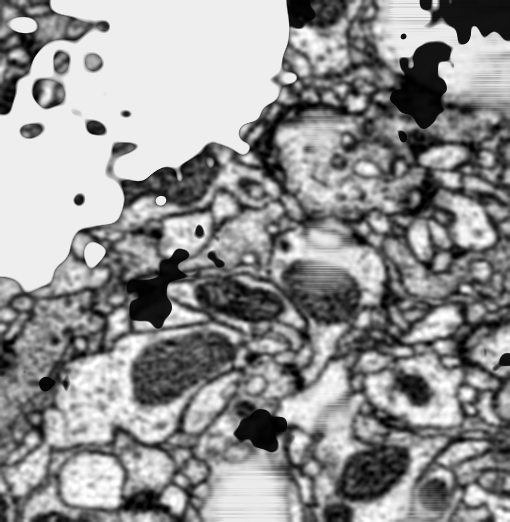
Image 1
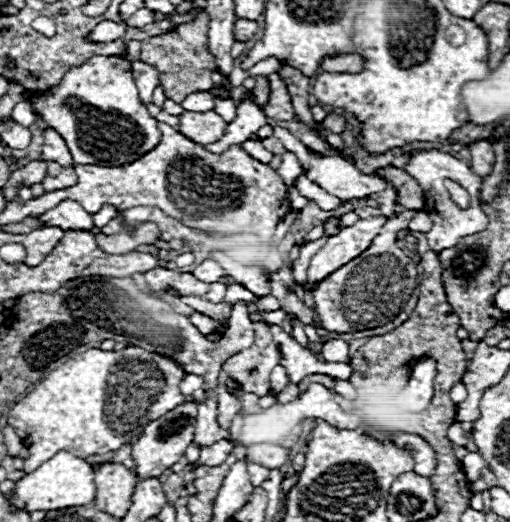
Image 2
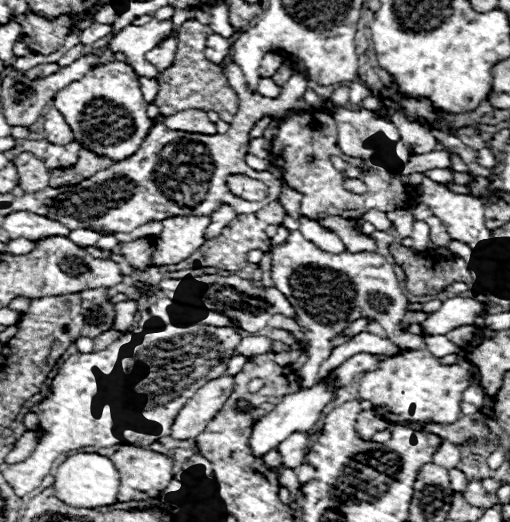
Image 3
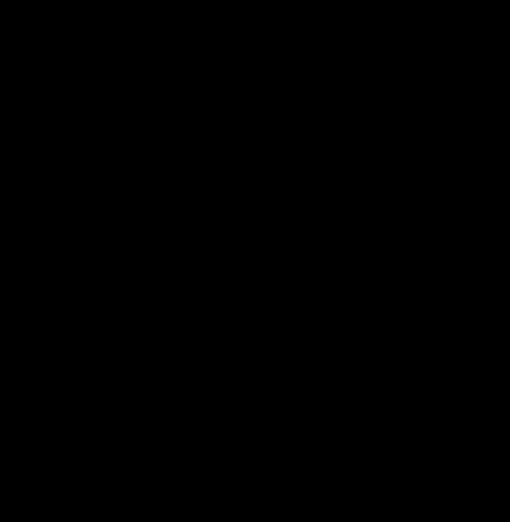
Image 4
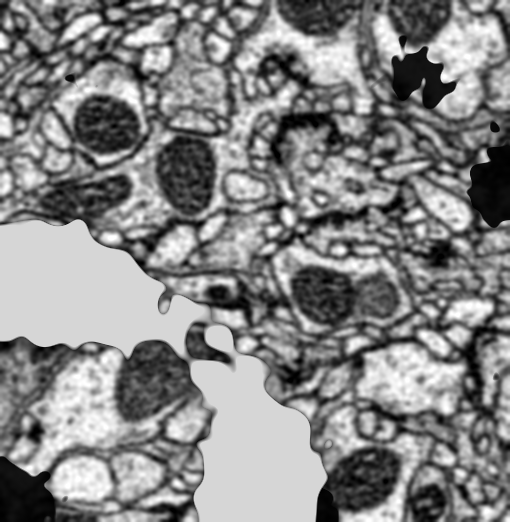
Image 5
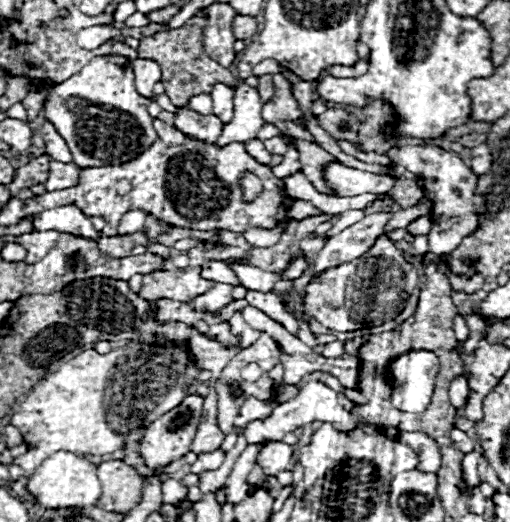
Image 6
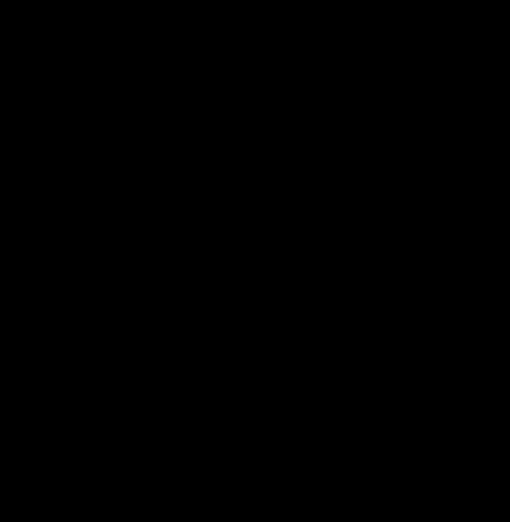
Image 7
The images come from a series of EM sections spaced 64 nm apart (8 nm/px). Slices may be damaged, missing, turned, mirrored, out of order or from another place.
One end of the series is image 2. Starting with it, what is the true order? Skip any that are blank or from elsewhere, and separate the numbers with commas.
2, 6, 5, 3, 1

